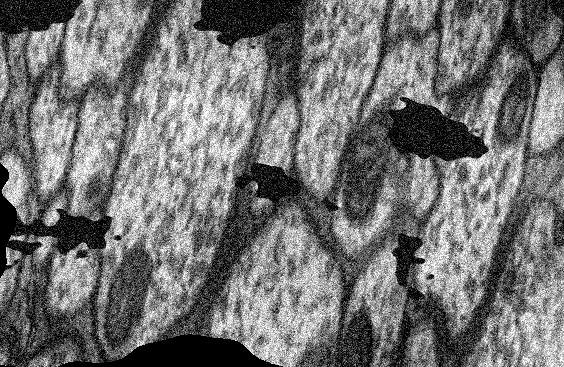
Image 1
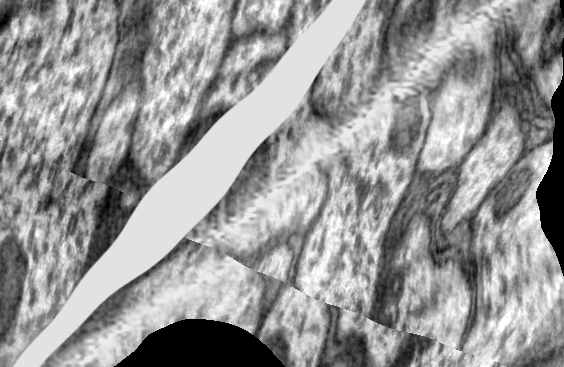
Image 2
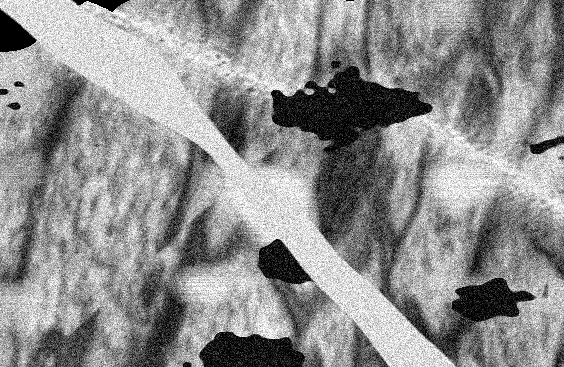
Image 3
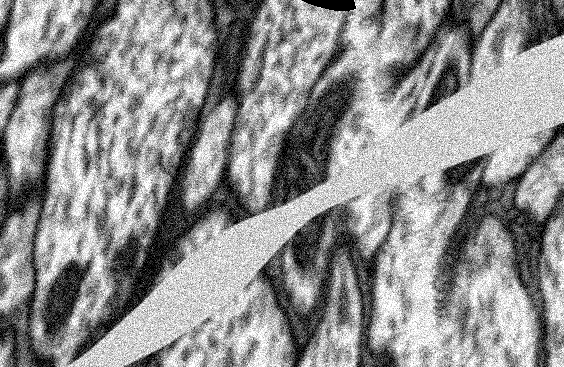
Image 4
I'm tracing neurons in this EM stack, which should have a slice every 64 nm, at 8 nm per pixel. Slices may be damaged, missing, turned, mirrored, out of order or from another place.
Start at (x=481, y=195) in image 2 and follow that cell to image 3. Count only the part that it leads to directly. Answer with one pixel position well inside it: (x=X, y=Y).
(x=563, y=127)

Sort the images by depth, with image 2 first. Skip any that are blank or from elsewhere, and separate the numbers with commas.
2, 1, 3, 4

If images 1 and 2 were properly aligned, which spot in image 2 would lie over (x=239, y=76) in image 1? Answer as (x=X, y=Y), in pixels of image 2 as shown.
(x=85, y=54)

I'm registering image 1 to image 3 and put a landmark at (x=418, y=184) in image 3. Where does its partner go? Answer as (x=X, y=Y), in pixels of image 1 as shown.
(x=436, y=166)

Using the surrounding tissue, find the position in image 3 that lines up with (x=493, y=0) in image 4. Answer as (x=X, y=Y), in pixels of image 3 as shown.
(x=514, y=11)

